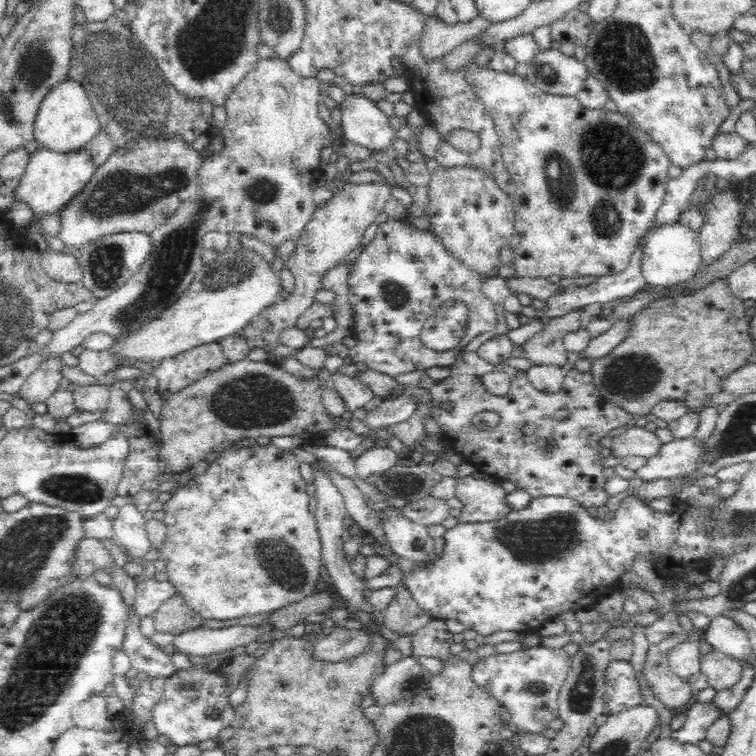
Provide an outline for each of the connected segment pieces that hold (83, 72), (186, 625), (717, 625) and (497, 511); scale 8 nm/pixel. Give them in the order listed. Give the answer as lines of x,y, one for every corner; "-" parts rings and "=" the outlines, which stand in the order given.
112,12
112,14
108,16
108,18
102,20
102,22
86,21
85,23
76,25
72,33
72,42
73,47
71,56
73,58
69,70
69,78
80,83
80,85
84,87
84,90
86,91
90,102
93,104
92,108
95,110
95,113
99,117
101,131
107,135
107,138
109,138
109,142
112,142
114,152
122,154
124,150
132,150
132,146
134,146
135,144
137,145
138,142
145,142
144,138
148,139
148,141
180,140
187,145
191,145
194,140
196,141
196,138
200,137
204,132
209,131
206,123
206,118
204,118
204,114
199,103
199,99
190,98
189,96
182,94
179,90
176,90
175,86
172,86
172,83
166,78
166,76
164,76
164,73
159,69
156,59
149,53
149,51
146,51
144,48
142,48
140,42
138,42
137,38
134,37
130,32
130,29
128,29
128,27
124,25
124,21
120,21
118,18
116,18
114,12
=
175,594
160,606
152,616
156,633
169,632
174,637
202,628
206,618
200,617
194,610
191,610
180,595
=
728,616
710,618
709,626
703,631
703,635
714,650
732,656
740,663
753,654
747,633
=
471,475
456,479
455,497
462,503
459,523
499,521
513,509
506,500
506,492
497,479
482,479

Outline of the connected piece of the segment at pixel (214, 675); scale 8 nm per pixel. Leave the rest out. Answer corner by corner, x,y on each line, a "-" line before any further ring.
192,667
177,670
165,680
165,687
160,700
152,706
153,722
160,736
165,736
178,748
188,745
199,745
206,740
218,740
223,728
231,726
235,718
235,709
229,702
232,688
226,683
219,668
204,669

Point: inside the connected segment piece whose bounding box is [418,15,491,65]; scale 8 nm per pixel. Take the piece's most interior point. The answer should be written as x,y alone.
437,39

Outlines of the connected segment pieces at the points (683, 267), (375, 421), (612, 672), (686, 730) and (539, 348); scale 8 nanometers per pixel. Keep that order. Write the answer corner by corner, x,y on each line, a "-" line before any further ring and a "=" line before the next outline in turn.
679,222
654,228
646,234
643,249
641,272
647,284
652,286
672,286
684,282
702,266
701,244
697,232
=
409,396
384,399
378,408
366,414
363,422
370,430
385,430
389,426
408,420
417,408
417,402
412,402
=
612,660
605,668
604,679
604,715
609,717
644,704
630,661
=
713,699
704,704
692,702
685,712
686,719
683,726
677,731
671,731
669,736
680,743
696,745
705,740
707,728
710,728
710,725
716,722
720,715
725,714
719,706
713,703
=
582,309
559,316
548,321
530,340
522,344
524,360
528,358
532,365
550,365
564,367
566,352
563,336
580,329

